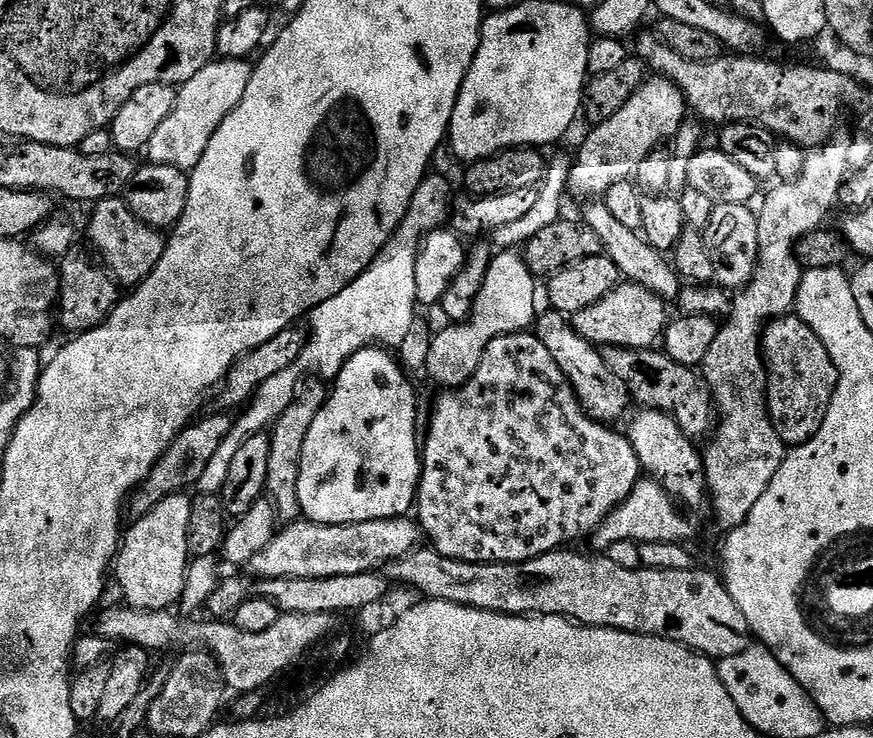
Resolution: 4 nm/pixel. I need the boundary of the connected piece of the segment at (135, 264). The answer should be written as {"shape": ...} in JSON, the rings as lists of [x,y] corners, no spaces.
{"shape":[[[120,196],[97,200],[91,205],[90,211],[92,211],[92,221],[88,224],[88,236],[92,239],[93,246],[100,251],[99,259],[103,267],[121,285],[135,286],[142,283],[154,270],[154,266],[162,262],[166,243],[165,233],[139,220],[130,210],[127,199]]]}

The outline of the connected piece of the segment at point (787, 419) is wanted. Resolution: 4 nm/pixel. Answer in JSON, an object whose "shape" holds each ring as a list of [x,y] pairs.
{"shape":[[[799,316],[776,317],[765,325],[761,355],[768,374],[768,412],[787,447],[805,444],[821,429],[840,375],[822,340]]]}

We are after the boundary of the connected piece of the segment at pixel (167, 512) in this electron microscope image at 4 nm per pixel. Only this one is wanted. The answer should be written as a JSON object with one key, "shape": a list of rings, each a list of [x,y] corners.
{"shape":[[[181,494],[171,496],[158,506],[151,508],[147,514],[135,521],[132,529],[125,531],[122,536],[122,547],[114,561],[114,576],[124,591],[123,603],[130,608],[141,608],[151,612],[162,612],[173,607],[176,599],[184,596],[184,575],[190,563],[188,550],[188,531],[190,530],[190,506],[192,496]]]}

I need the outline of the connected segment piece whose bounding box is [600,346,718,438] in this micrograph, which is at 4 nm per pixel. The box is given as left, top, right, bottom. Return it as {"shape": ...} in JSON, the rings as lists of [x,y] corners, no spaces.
{"shape":[[[604,346],[600,348],[600,353],[606,366],[610,366],[610,370],[614,370],[618,378],[622,378],[622,382],[628,387],[629,397],[635,403],[637,400],[637,405],[656,408],[659,412],[673,416],[685,436],[689,438],[704,435],[707,437],[713,431],[718,413],[712,402],[712,392],[696,368],[687,368],[674,362],[663,350],[657,350],[655,347]]]}

